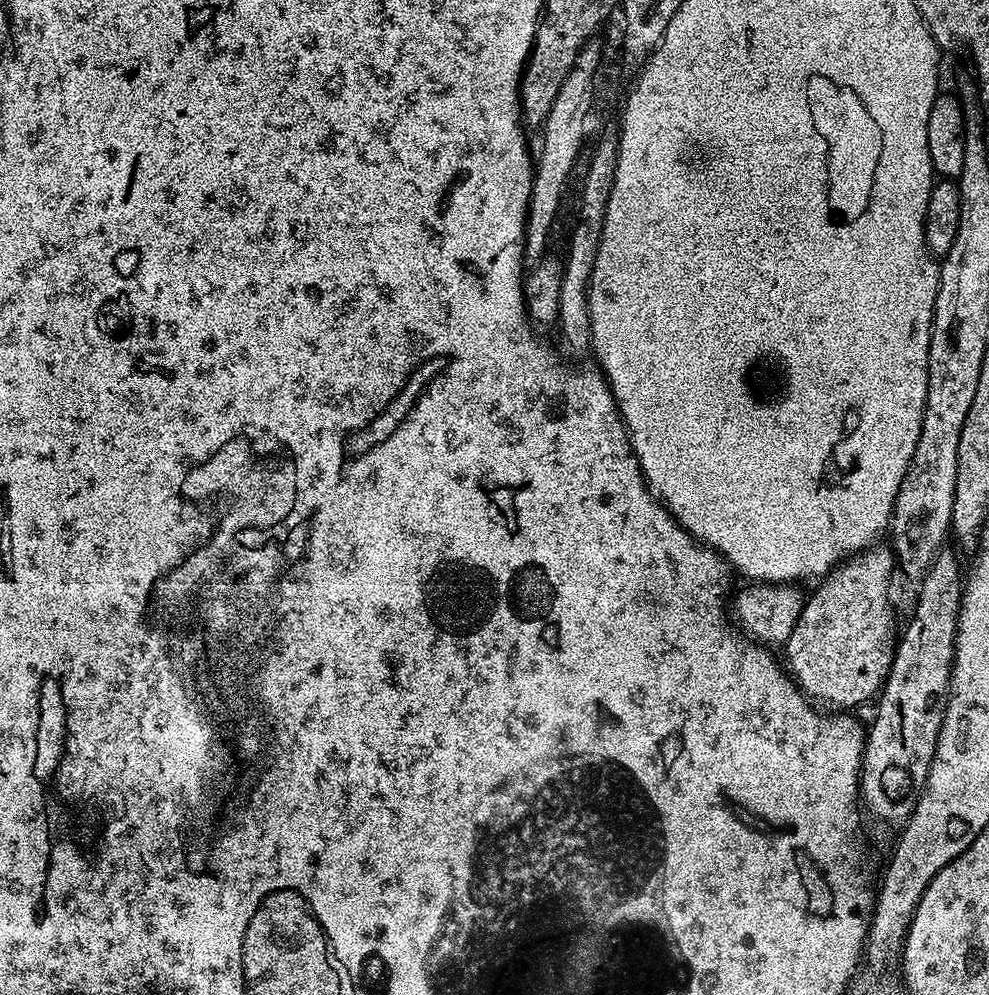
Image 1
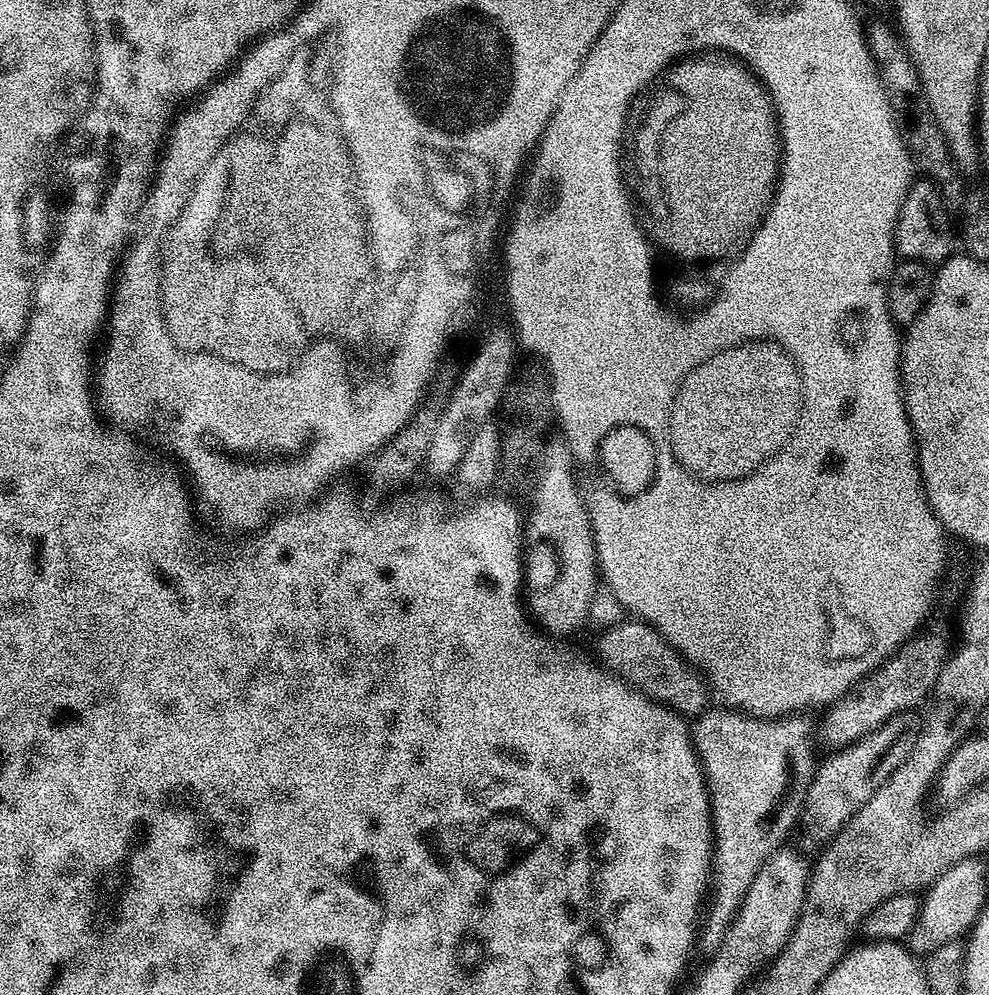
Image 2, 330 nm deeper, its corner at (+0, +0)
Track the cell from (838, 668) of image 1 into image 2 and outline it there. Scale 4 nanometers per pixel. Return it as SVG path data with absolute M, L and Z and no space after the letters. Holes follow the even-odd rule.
M727 706L709 707L691 725L692 745L700 759L700 769L704 771L704 781L708 787L708 803L712 809L712 870L710 873L710 899L702 916L702 927L698 940L708 950L720 947L729 926L736 918L740 904L754 882L754 874L785 843L784 840L797 827L804 807L804 796L812 773L818 767L818 760L812 755L818 749L818 728L808 714L782 716L775 720L762 720L759 716L747 716Z

